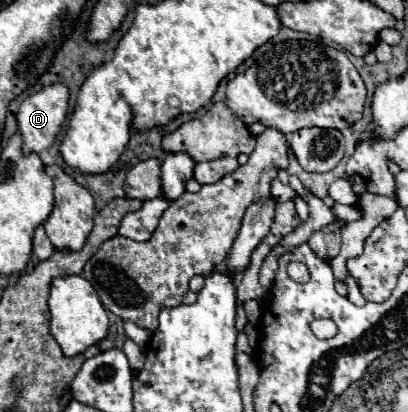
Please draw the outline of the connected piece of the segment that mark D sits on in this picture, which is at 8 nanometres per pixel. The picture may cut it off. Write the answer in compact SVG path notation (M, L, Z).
M52 84L28 96L18 108L18 132L22 136L22 152L42 152L54 142L62 120L68 112L68 88Z

